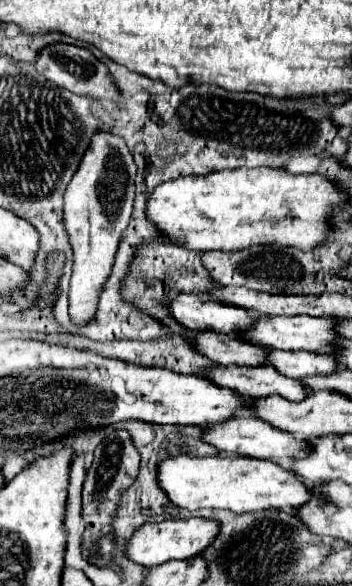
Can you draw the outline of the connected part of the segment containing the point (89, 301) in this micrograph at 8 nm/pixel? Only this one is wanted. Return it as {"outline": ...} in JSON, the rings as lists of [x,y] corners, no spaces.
{"outline":[[[97,132],[91,138],[91,146],[85,152],[79,170],[65,192],[65,228],[75,254],[71,292],[69,292],[69,314],[75,324],[87,324],[93,320],[101,288],[111,274],[115,250],[123,230],[129,224],[133,196],[135,196],[137,166],[123,138]]]}

